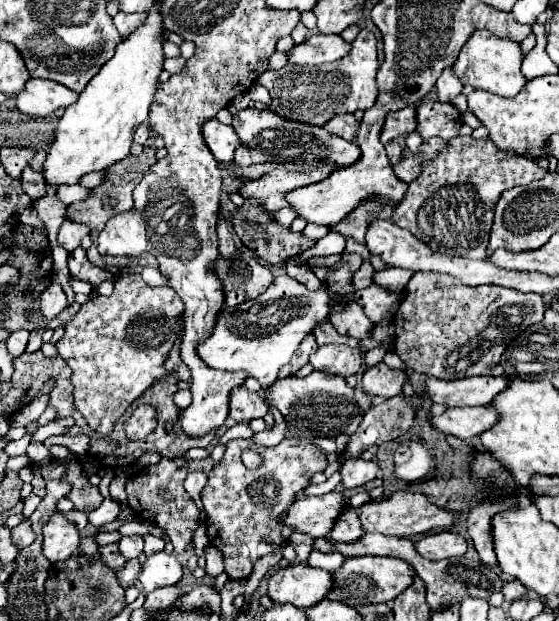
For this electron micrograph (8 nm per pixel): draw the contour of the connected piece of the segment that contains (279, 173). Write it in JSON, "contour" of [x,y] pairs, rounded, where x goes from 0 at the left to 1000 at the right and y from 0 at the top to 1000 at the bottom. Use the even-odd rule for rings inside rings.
{"contour":[[[576,266],[576,269],[558,269],[555,275],[519,275],[519,272],[490,272],[483,279],[476,279],[472,285],[458,288],[458,291],[444,291],[429,301],[429,314],[436,320],[454,317],[469,327],[472,337],[479,340],[501,340],[504,333],[515,330],[512,324],[512,311],[533,304],[533,301],[547,301],[547,298],[562,298],[580,291],[583,285],[590,285],[590,279],[597,275],[597,266]]]}

